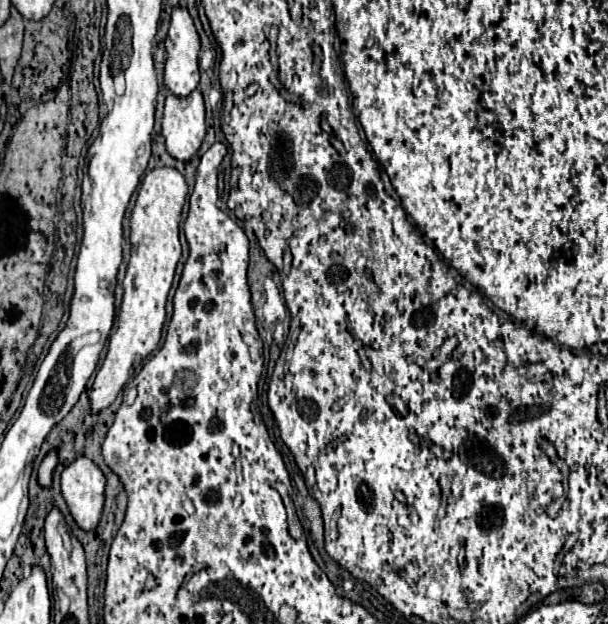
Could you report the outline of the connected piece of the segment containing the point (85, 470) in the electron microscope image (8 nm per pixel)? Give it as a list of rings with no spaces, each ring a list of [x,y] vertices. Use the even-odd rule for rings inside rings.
[[[79,453],[73,463],[61,471],[61,493],[71,517],[83,531],[95,531],[103,517],[105,475],[85,455]]]

